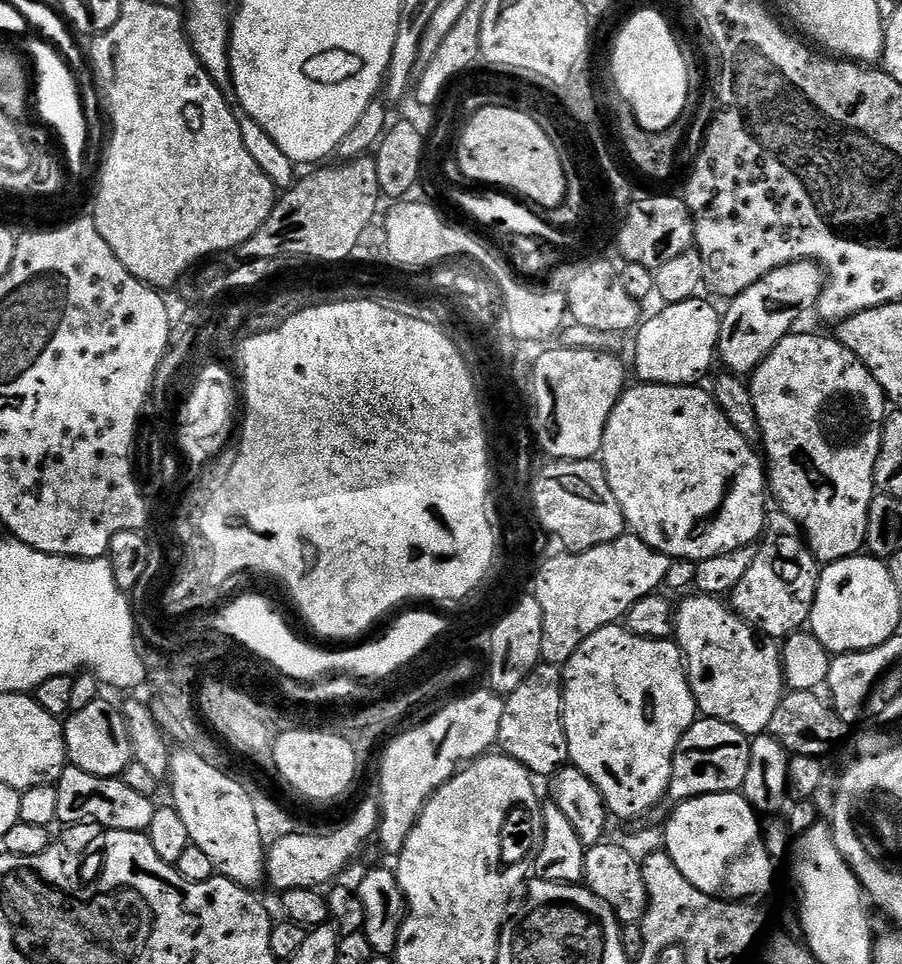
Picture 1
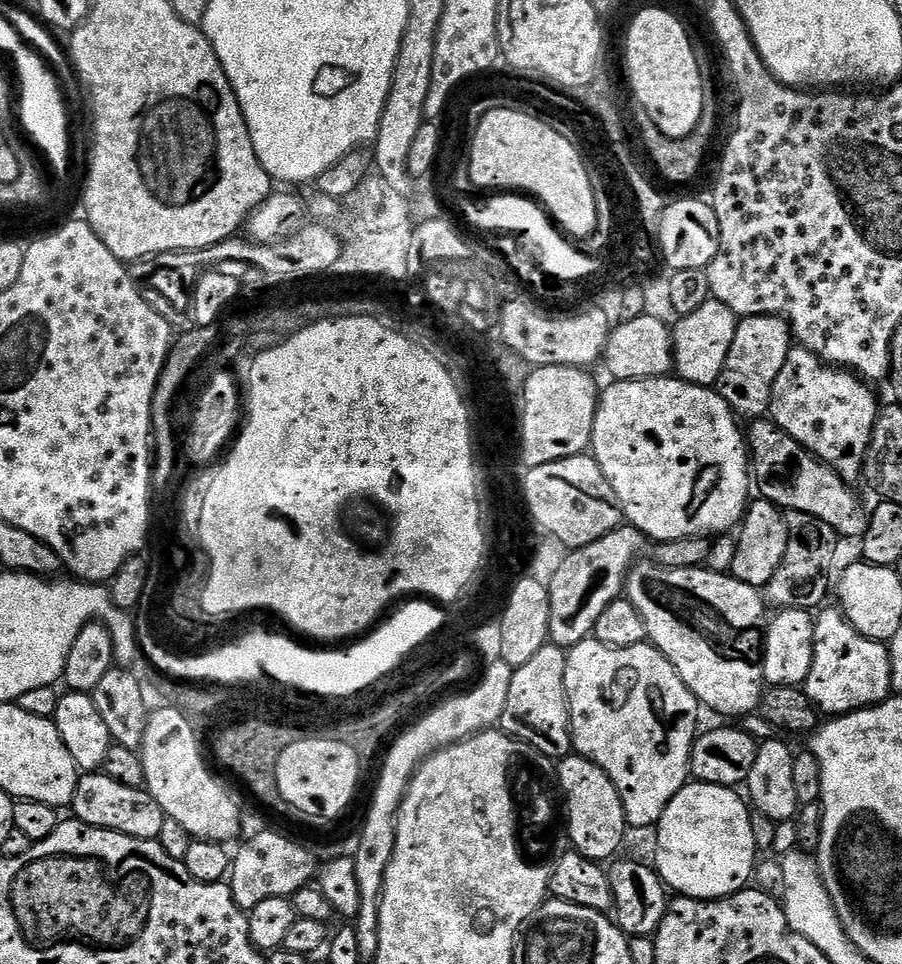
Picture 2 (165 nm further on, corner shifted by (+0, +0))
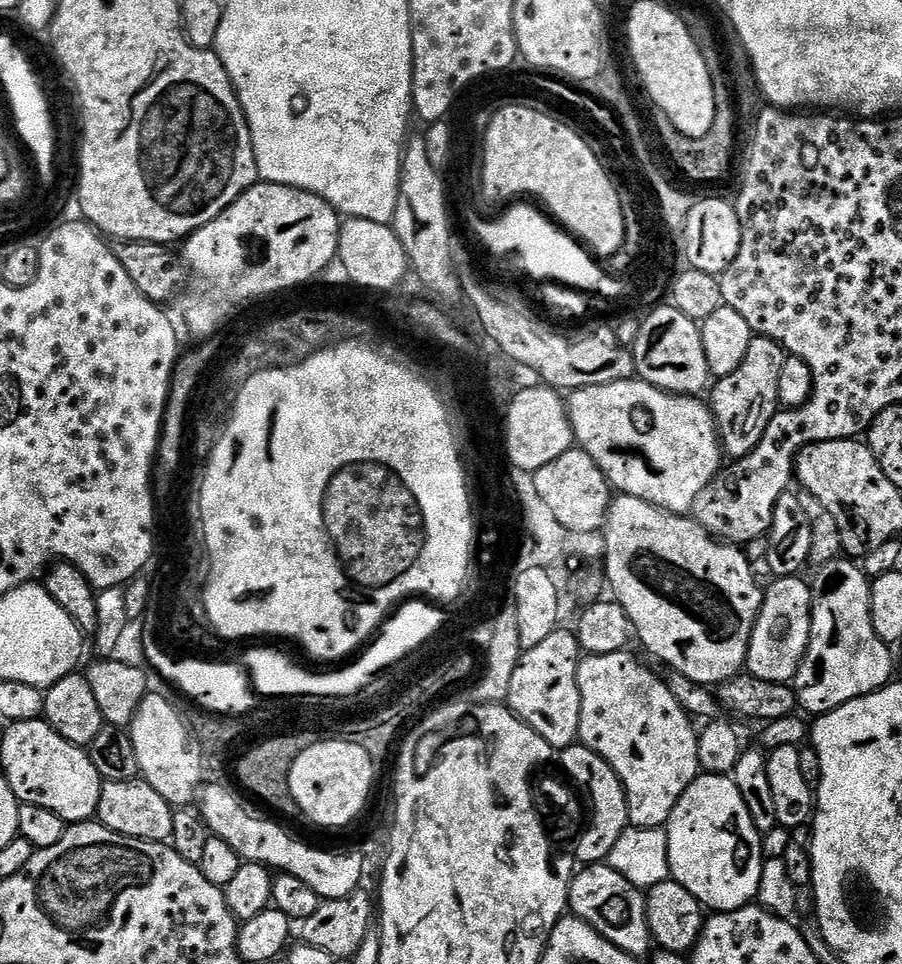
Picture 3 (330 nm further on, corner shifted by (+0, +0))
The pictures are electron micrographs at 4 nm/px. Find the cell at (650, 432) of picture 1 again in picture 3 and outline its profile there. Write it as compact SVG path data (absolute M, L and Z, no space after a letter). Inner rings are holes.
M639 378L577 388L566 396L575 443L590 454L590 458L594 458L596 465L604 471L609 485L617 493L642 498L657 504L665 512L677 514L687 513L695 505L697 498L717 479L716 471L722 461L716 420L712 417L711 407L700 400L695 395L677 395L660 389Z

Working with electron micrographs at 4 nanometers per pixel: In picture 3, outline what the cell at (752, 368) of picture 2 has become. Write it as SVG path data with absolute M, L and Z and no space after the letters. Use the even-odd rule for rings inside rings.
M753 335L746 358L742 358L742 366L738 366L734 374L721 376L711 385L710 407L725 457L732 456L733 461L741 460L750 454L750 450L754 450L754 446L758 446L758 442L762 442L762 434L766 426L770 426L770 418L774 418L781 407L778 374L782 374L785 359L785 350L777 340Z

